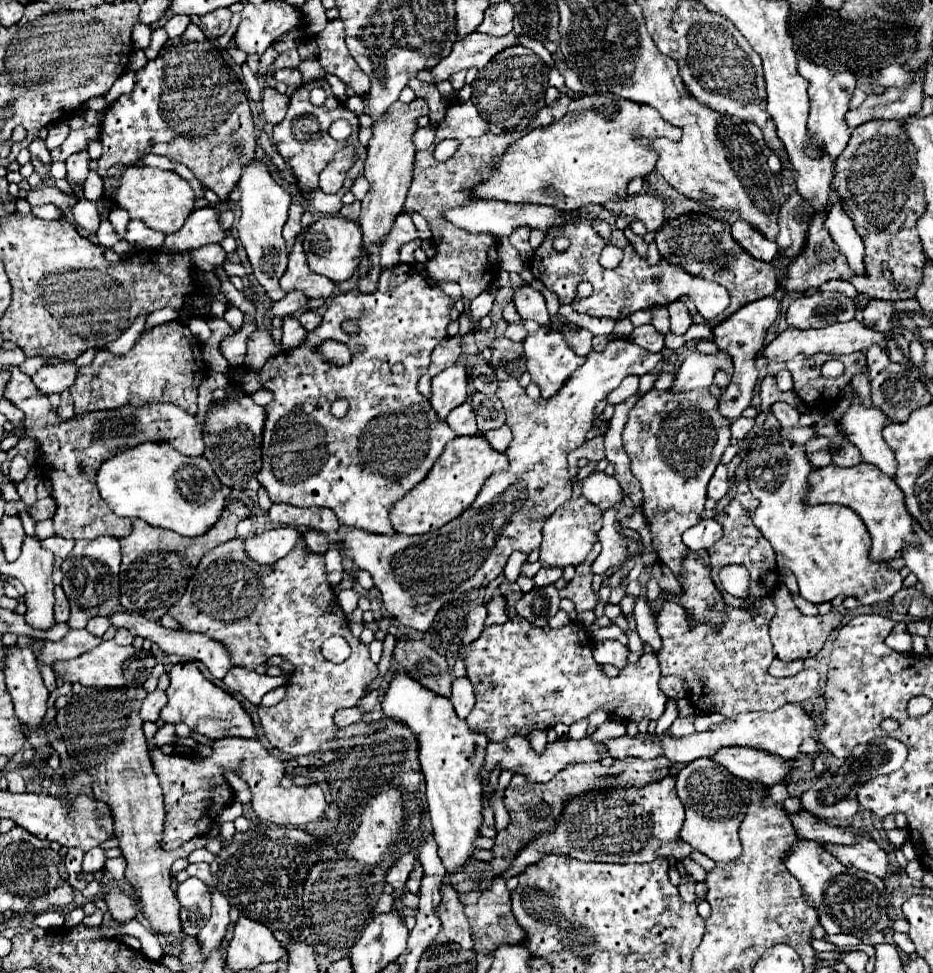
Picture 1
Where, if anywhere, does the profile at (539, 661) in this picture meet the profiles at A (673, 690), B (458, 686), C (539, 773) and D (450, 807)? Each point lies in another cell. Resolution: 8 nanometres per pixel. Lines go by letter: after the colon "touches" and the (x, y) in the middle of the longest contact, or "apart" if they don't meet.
A: touches (661, 689)
B: touches (474, 695)
C: touches (508, 737)
D: touches (477, 731)

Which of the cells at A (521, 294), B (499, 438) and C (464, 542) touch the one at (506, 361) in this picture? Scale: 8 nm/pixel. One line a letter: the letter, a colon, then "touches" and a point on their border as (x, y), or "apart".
A: apart
B: apart
C: touches (509, 378)

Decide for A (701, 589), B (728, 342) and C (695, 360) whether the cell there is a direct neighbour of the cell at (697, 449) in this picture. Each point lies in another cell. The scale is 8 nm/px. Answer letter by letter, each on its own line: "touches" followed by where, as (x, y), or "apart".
A: touches (682, 563)
B: touches (721, 412)
C: touches (687, 391)

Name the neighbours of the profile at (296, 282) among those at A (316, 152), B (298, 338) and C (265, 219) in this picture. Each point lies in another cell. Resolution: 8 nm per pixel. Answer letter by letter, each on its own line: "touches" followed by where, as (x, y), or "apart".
A: apart
B: apart
C: touches (284, 272)

